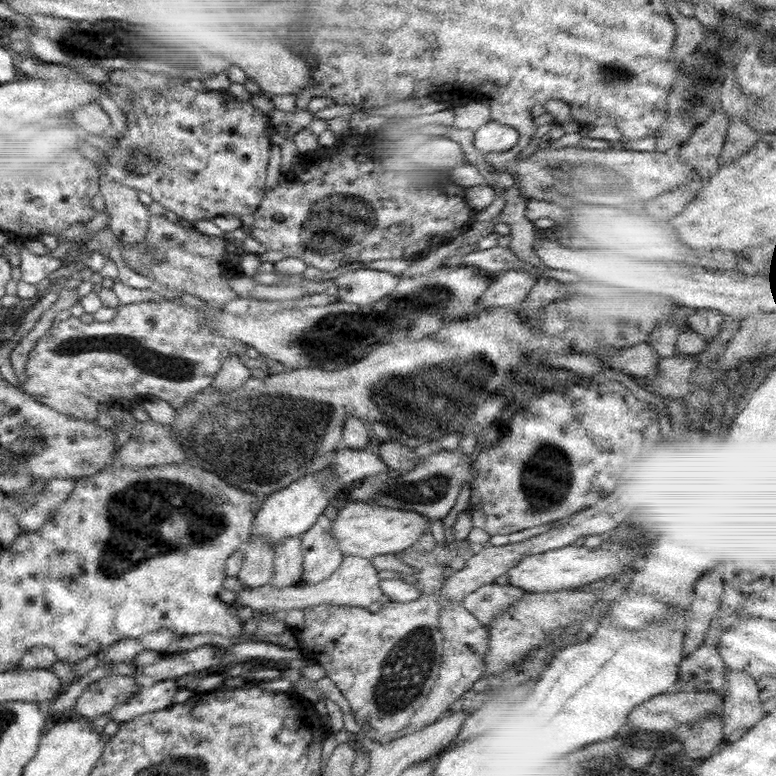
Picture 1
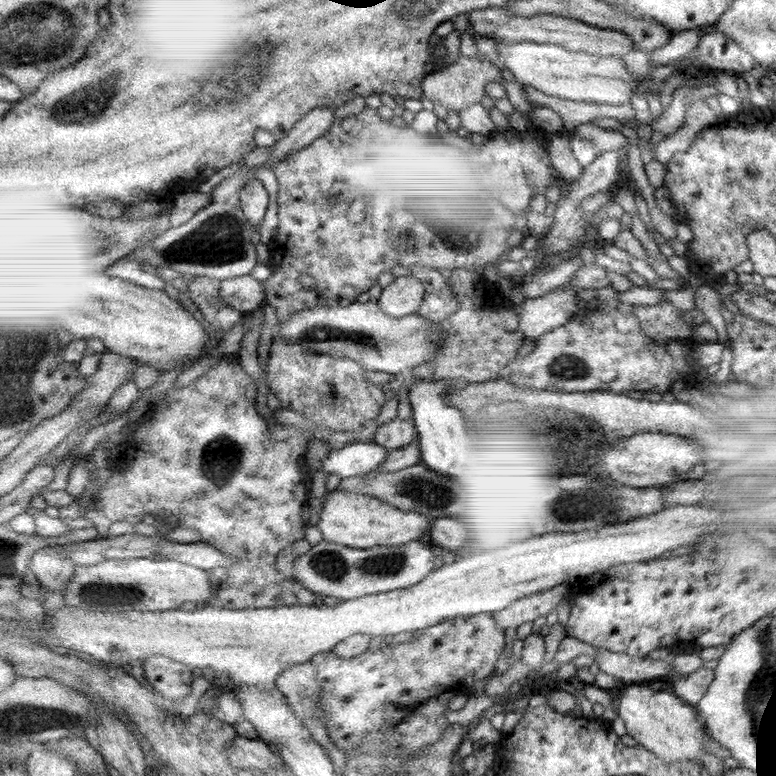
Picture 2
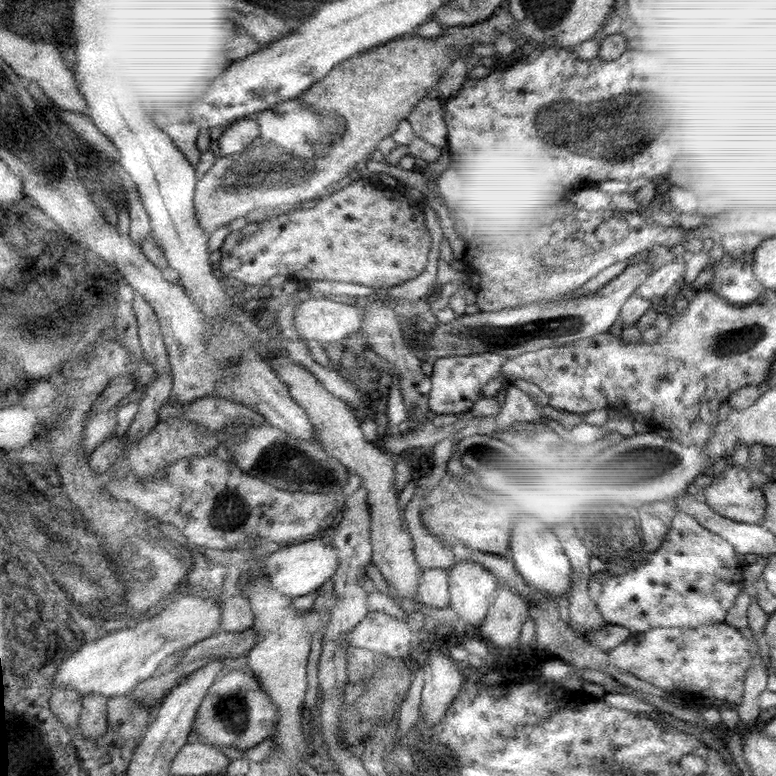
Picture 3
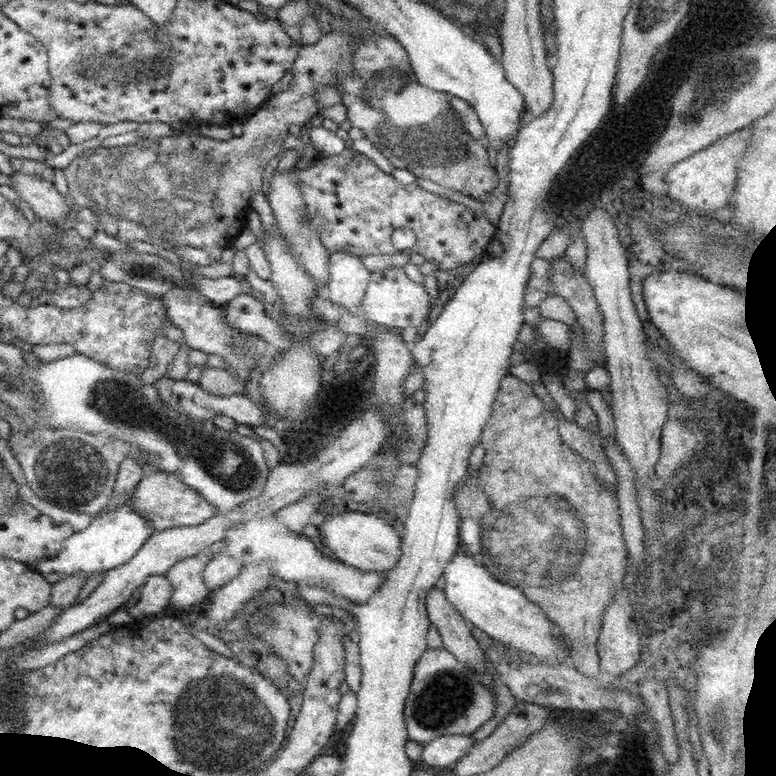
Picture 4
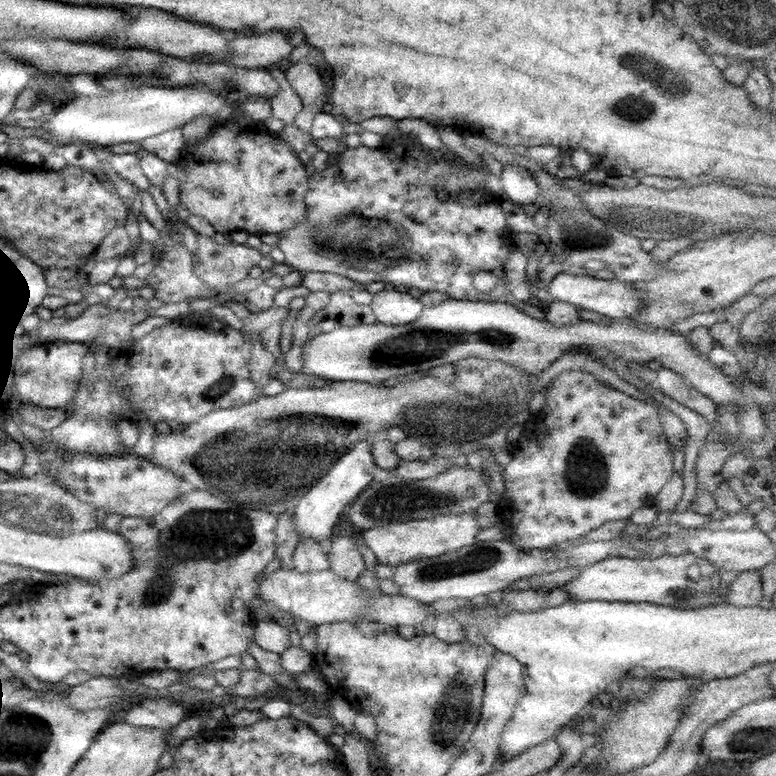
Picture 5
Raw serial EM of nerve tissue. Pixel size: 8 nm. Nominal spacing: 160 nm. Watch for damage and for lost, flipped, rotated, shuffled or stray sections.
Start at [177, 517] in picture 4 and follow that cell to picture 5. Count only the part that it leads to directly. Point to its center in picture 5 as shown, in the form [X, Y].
[436, 537]

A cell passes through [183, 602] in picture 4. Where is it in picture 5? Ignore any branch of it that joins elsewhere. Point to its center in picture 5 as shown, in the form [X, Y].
[343, 560]

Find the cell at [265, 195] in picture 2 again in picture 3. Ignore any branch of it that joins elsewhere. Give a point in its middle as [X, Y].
[242, 134]

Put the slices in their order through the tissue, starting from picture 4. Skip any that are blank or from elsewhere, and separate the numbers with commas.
4, 3, 1, 5, 2

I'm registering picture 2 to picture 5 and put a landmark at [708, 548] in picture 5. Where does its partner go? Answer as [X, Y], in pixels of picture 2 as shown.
[98, 554]

